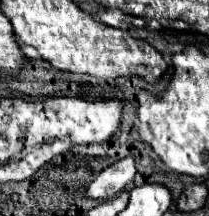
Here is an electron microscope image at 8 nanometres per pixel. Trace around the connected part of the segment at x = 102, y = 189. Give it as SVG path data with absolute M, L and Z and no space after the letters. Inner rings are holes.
M127 156L107 166L87 188L89 198L113 198L117 196L135 176L135 158Z

